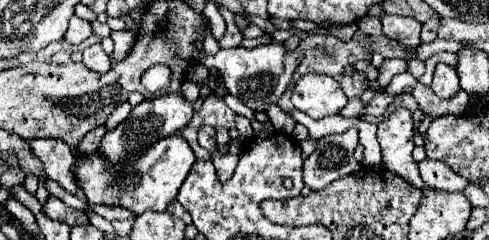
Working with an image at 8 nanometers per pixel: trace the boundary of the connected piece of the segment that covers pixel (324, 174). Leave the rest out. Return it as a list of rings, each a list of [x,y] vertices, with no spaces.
[[[357,130],[329,134],[317,140],[315,152],[303,160],[303,182],[311,190],[323,190],[333,180],[357,172],[361,166],[353,158],[357,148]]]

